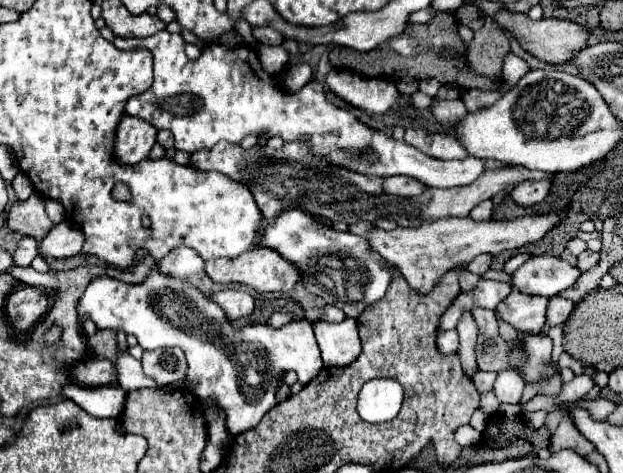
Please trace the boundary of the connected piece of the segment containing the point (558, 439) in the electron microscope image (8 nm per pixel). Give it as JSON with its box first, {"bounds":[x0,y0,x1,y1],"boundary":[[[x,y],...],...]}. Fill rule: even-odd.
{"bounds":[548,418,594,456],"boundary":[[[568,418],[562,420],[558,430],[550,436],[550,446],[548,448],[550,448],[550,452],[558,452],[562,448],[572,448],[580,456],[588,456],[590,452],[594,452],[594,446],[580,436],[580,432],[572,426],[572,422]]]}

